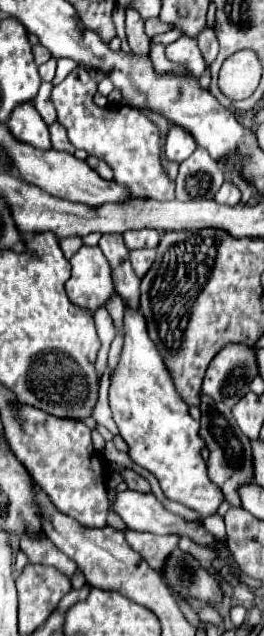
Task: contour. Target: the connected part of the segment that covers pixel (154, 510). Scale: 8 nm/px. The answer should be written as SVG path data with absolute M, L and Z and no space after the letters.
M131 489L121 491L121 493L117 493L115 499L111 501L111 509L125 521L125 525L127 525L129 529L135 529L135 531L151 531L151 533L159 533L159 535L177 533L177 535L181 535L181 537L191 537L195 543L215 547L213 535L203 529L201 521L185 521L183 517L165 511L163 505L161 505L161 503L155 499L155 495L151 495L151 493L139 493L139 491L131 491Z

